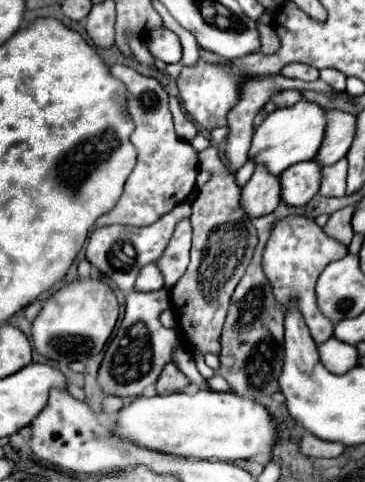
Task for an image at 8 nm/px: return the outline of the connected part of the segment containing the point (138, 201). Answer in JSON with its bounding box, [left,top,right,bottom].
[96,65,198,227]

